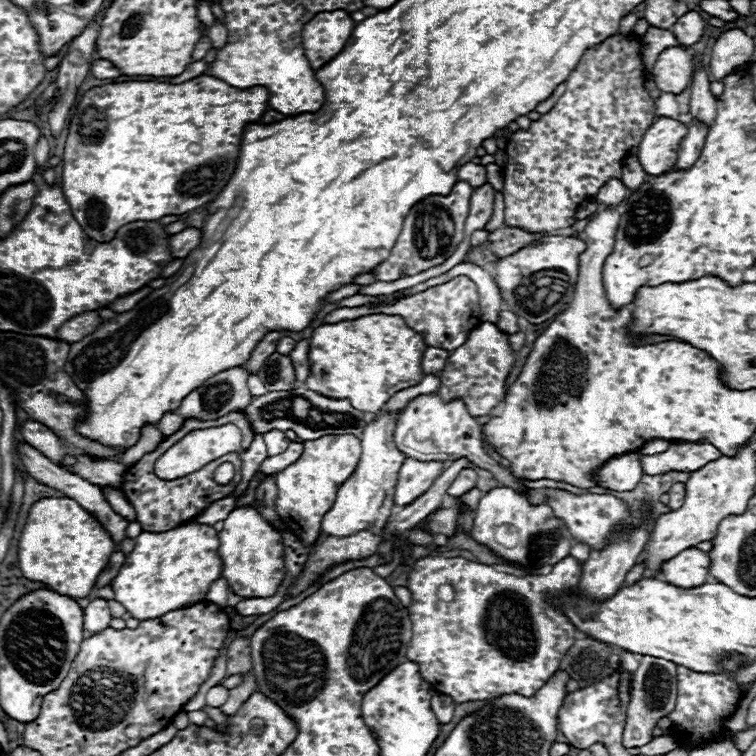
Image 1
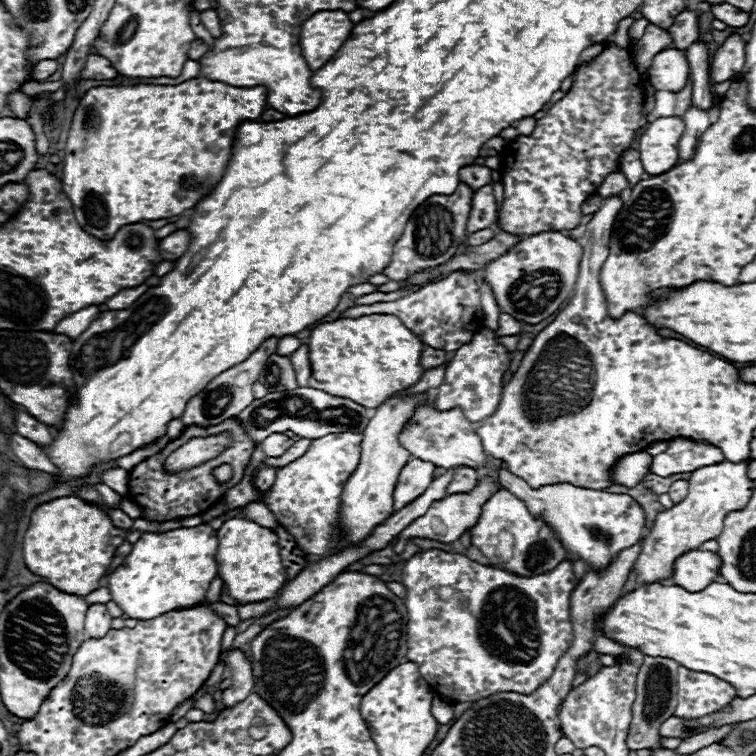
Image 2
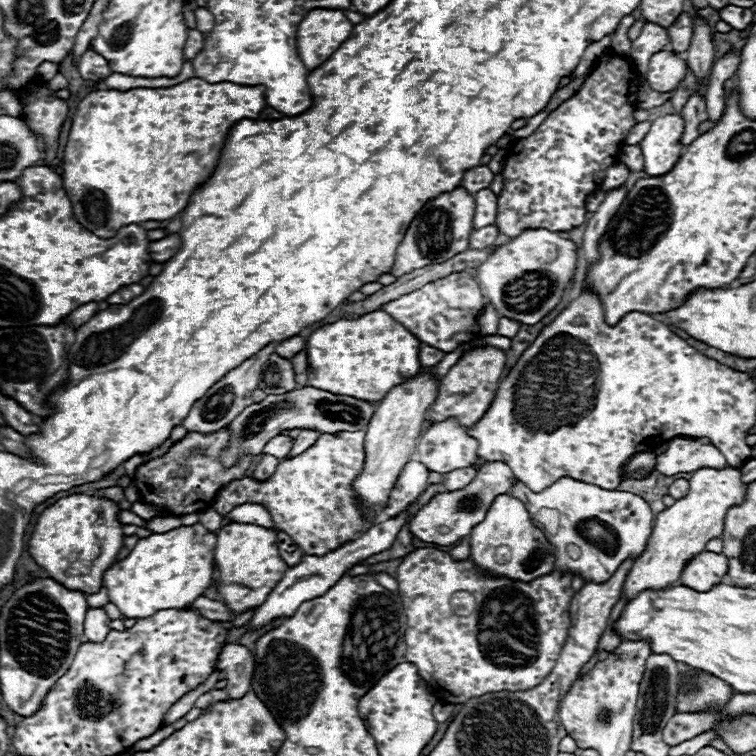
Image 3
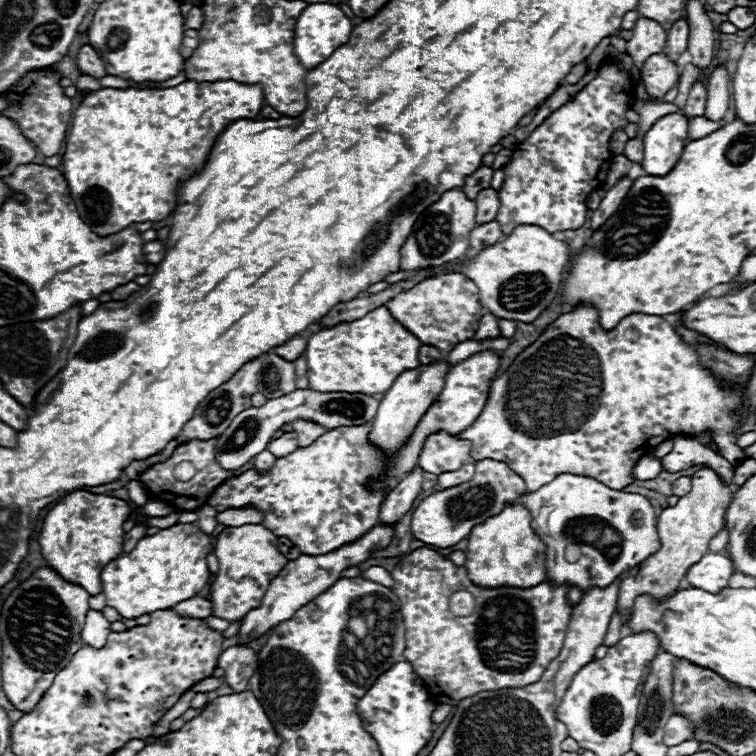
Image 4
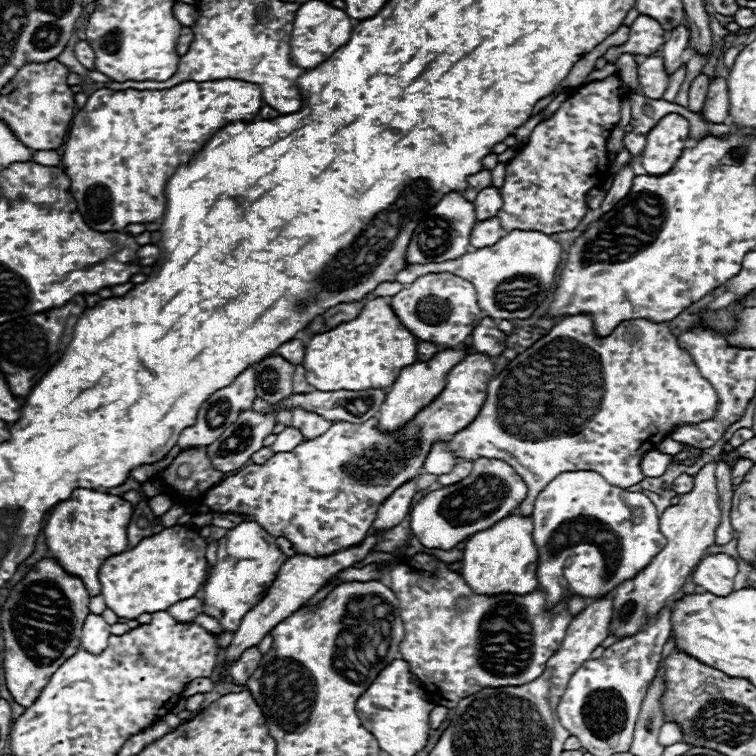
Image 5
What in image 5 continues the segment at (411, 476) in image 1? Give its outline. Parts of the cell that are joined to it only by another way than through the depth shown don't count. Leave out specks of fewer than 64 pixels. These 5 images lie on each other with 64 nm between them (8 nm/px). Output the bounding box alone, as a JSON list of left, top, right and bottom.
[372,480,416,532]

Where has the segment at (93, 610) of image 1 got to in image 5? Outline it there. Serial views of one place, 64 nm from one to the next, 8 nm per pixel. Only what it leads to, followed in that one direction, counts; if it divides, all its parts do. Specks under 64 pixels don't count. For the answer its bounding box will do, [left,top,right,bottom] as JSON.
[80,614,108,654]

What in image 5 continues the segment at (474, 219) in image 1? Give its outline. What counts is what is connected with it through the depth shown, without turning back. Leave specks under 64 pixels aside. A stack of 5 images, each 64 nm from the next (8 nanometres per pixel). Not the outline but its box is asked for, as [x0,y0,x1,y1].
[474,186,502,220]

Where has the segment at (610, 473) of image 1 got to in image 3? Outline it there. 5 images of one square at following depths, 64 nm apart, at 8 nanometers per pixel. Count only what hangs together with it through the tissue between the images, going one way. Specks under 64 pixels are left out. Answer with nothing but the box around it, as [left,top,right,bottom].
[624,452,656,474]

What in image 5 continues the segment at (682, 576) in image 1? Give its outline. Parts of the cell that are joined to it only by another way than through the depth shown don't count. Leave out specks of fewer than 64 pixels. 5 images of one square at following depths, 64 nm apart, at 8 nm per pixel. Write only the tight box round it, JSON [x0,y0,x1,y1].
[692,554,738,596]

